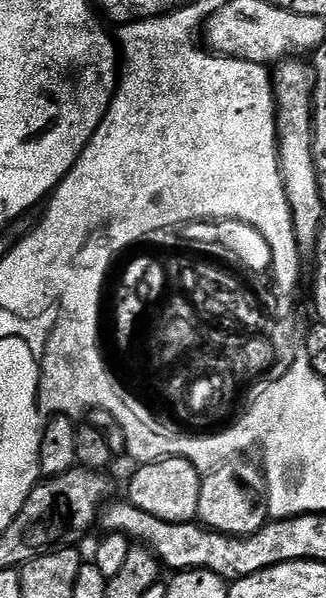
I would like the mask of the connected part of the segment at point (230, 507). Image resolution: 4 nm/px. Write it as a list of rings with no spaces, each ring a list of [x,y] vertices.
[[[221,463],[202,480],[197,521],[229,537],[249,537],[270,520],[265,474],[256,464]]]

